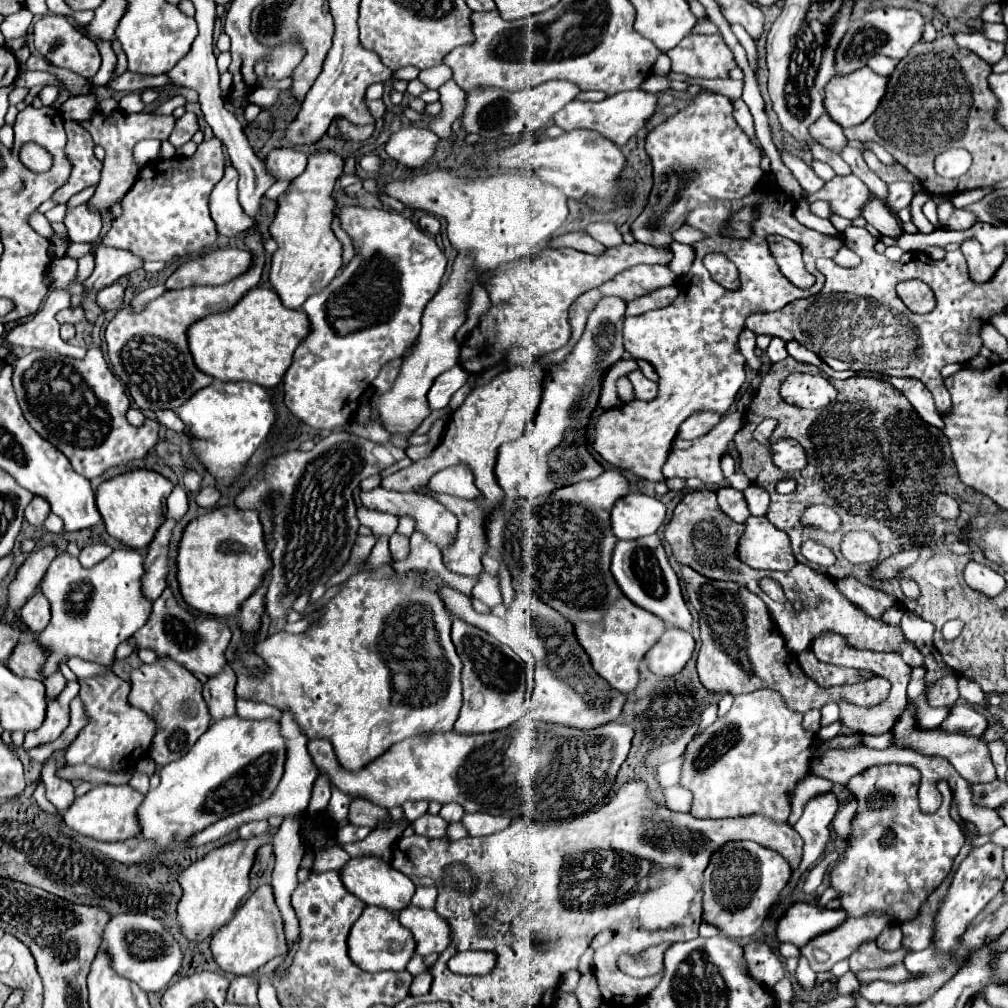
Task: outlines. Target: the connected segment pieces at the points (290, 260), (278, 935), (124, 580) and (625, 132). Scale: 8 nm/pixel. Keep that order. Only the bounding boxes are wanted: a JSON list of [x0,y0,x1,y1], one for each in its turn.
[[270,153,344,309],[210,885,286,975],[36,549,152,679],[554,89,658,147]]

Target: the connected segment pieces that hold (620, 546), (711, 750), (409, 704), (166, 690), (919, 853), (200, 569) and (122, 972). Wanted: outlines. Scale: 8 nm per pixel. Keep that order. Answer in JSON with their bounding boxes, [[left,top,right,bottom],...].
[[612,535,692,631],[680,689,862,821],[234,561,462,771],[128,657,210,765],[830,765,960,923],[176,507,272,617],[100,913,182,993]]

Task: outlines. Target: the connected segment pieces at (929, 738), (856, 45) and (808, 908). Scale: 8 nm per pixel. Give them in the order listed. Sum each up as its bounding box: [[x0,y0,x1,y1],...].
[[894,705,996,785],[836,7,924,73],[776,901,846,947]]

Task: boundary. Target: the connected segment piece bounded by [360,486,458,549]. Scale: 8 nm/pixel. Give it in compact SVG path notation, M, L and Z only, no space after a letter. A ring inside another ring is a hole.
M378 487L372 491L361 492L361 502L370 507L370 509L378 509L378 511L386 511L392 515L412 515L416 517L416 529L422 531L432 543L436 543L440 549L446 547L448 543L454 541L456 535L456 527L458 527L458 519L454 513L450 513L442 503L438 503L436 499L424 497L424 495L416 492L401 493L392 490L386 490Z

